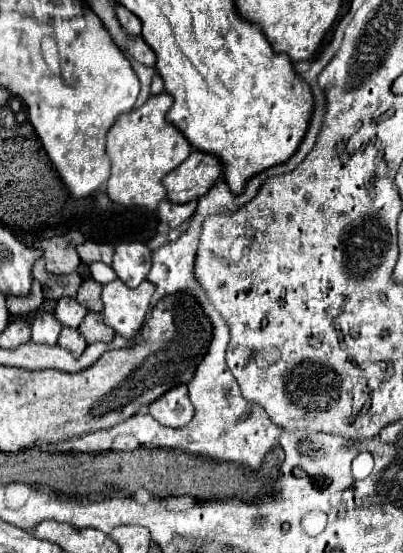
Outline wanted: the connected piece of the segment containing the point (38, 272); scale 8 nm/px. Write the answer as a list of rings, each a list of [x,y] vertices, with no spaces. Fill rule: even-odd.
[[[39,258],[33,266],[33,276],[37,280],[41,280],[43,284],[43,294],[47,298],[53,298],[53,300],[59,300],[63,296],[69,296],[69,298],[75,298],[77,296],[77,290],[81,286],[81,276],[77,272],[71,272],[71,274],[65,274],[65,276],[57,276],[57,274],[51,274],[45,270],[45,260]]]

